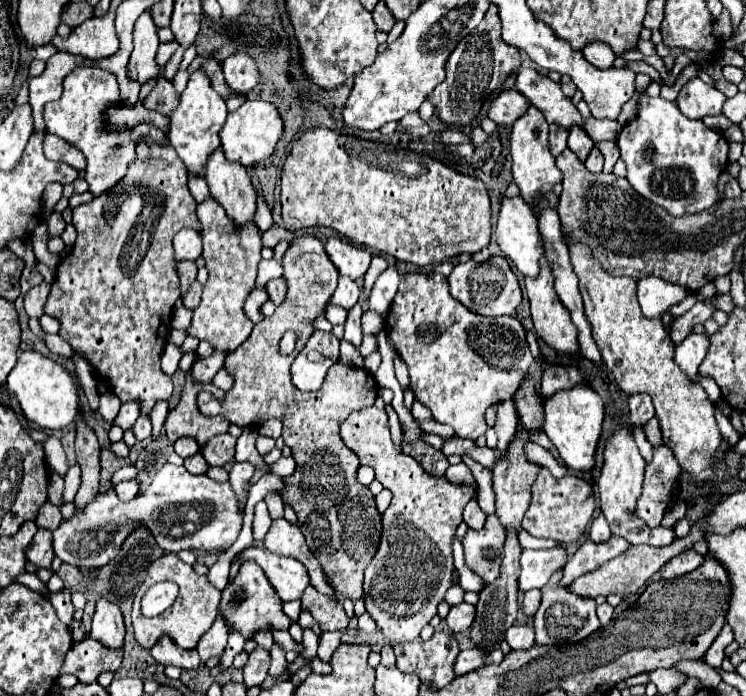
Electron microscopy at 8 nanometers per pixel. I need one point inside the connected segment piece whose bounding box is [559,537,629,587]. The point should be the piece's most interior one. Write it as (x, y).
(590, 555)

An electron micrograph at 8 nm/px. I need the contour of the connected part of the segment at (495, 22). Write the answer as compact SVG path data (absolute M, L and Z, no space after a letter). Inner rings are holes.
M489 7L485 13L485 19L471 35L467 35L453 53L449 55L445 63L445 81L437 85L429 93L429 101L437 109L437 117L449 125L449 127L465 127L471 125L477 115L481 113L483 105L495 95L497 89L507 81L511 73L515 73L521 67L521 55L517 47L507 45L501 39L501 19L497 17L497 7Z

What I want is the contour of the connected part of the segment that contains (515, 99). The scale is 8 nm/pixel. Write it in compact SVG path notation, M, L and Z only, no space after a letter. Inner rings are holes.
M507 89L491 103L489 119L499 125L513 125L521 115L525 115L525 107L531 107L531 103L515 89Z

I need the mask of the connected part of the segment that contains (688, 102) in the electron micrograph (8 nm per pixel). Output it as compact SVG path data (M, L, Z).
M695 77L681 89L677 105L685 117L703 119L707 115L721 115L725 99L727 97L719 89L705 85L699 77Z

